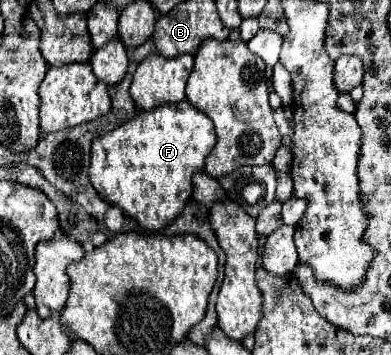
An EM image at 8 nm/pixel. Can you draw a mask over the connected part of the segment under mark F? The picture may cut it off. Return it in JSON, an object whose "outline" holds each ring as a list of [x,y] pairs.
{"outline":[[[187,100],[183,104],[163,104],[151,112],[139,112],[135,120],[117,126],[113,132],[103,134],[91,144],[89,180],[97,194],[111,206],[119,206],[127,216],[135,218],[147,230],[161,230],[181,214],[193,192],[193,174],[203,170],[205,158],[215,146],[213,122],[193,108]]]}

